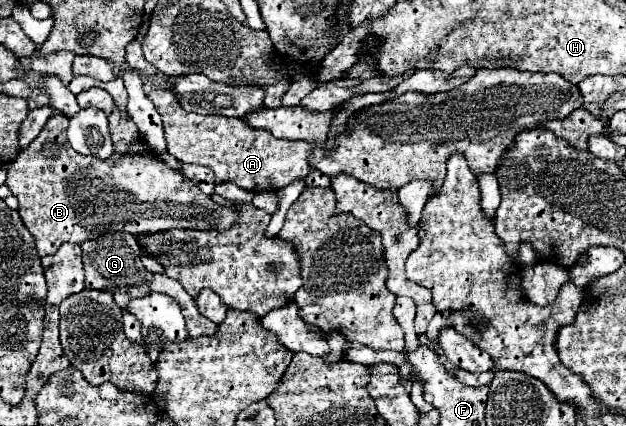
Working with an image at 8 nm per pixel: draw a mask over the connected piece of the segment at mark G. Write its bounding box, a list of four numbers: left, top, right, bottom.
[82,232,158,362]

